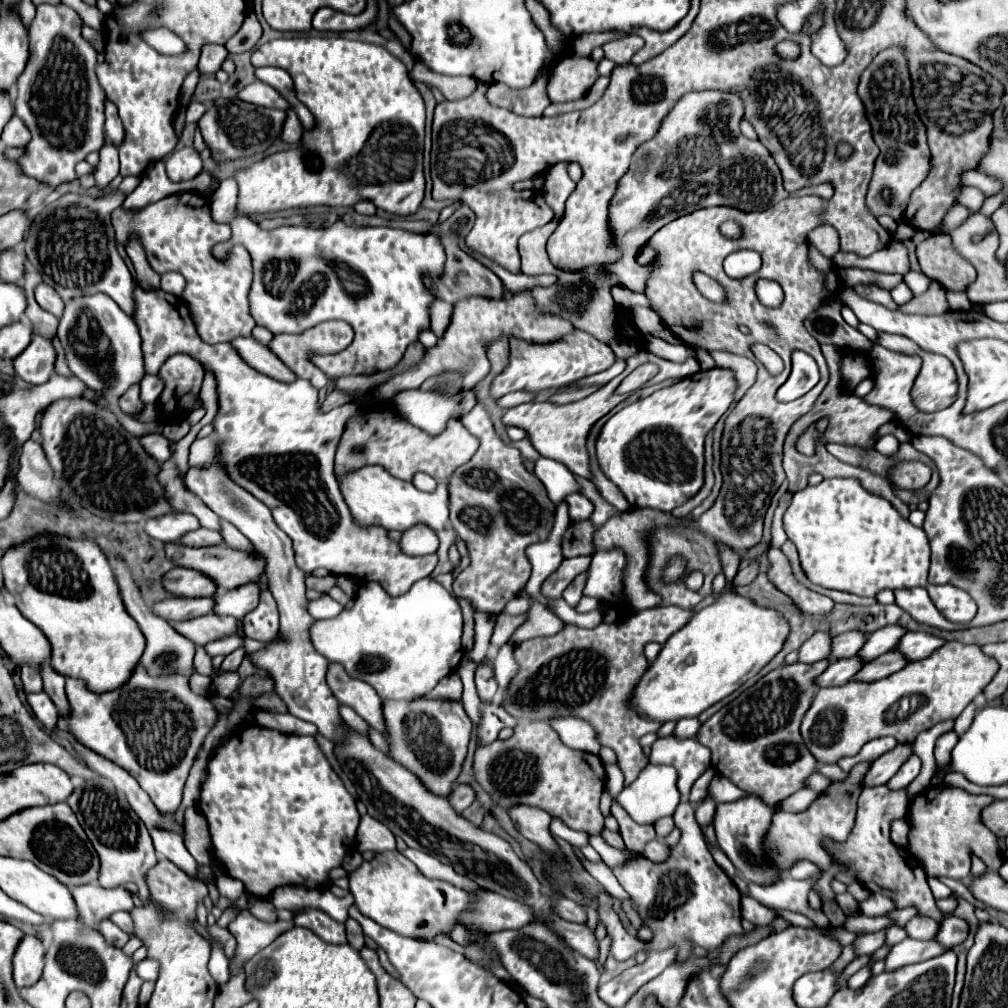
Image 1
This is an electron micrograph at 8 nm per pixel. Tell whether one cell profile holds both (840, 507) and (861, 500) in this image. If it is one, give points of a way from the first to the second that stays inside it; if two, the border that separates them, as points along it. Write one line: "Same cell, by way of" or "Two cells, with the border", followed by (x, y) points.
Same cell, by way of (850, 506)

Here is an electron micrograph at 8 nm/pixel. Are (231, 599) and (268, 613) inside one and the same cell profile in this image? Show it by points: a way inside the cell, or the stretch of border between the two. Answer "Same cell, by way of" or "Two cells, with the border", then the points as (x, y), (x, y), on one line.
Two cells, with the border (242, 619), (258, 605), (261, 590), (255, 582)

